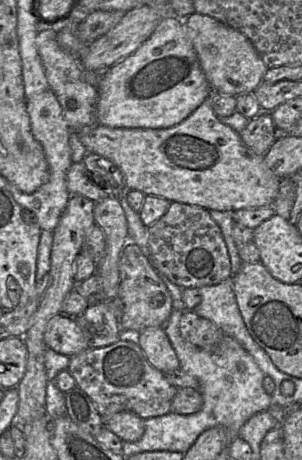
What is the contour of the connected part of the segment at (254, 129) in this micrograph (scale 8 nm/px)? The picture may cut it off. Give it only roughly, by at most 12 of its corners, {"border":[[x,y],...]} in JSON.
{"border":[[269,112],[249,120],[240,133],[243,143],[265,156],[278,137]]}

